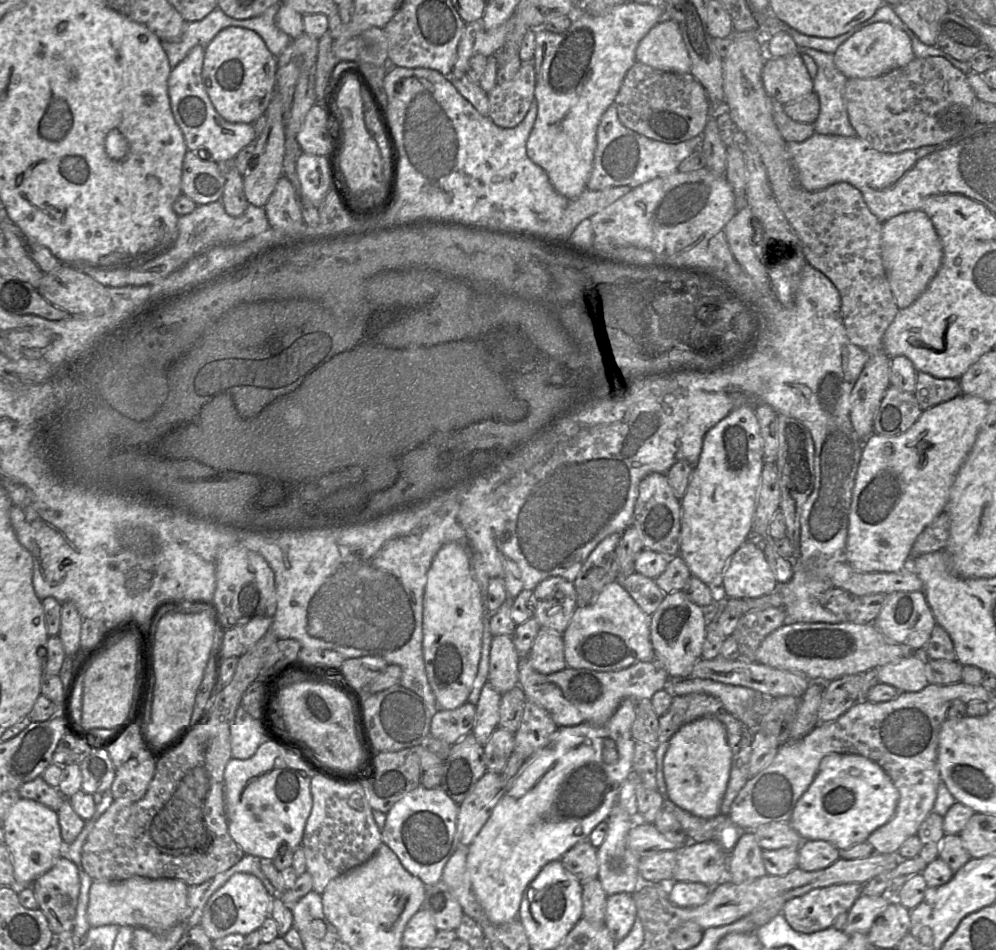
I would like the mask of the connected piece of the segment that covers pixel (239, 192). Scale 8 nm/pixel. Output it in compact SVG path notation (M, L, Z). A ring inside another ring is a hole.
M234 158L218 162L218 167L225 186L220 201L229 215L239 217L250 204L244 191L244 177L237 169Z

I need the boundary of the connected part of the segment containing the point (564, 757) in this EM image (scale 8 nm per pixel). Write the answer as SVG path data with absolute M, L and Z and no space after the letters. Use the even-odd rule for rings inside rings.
M625 698L603 725L584 722L558 727L551 741L527 759L521 773L499 799L488 820L467 847L466 867L472 892L493 924L518 918L523 893L541 869L551 861L560 860L575 844L588 840L593 829L607 820L618 802L622 784L633 771L635 740L631 727L635 709L636 700Z

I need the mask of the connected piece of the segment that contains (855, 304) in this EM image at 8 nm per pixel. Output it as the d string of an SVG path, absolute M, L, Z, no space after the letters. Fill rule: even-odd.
M733 32L731 38L729 53L723 59L724 107L735 124L738 139L752 143L756 147L765 166L772 193L785 218L800 238L806 261L826 275L838 290L841 296L841 315L849 340L869 356L850 396L850 420L858 438L863 441L873 433L874 415L891 385L891 358L884 350L883 336L899 310L881 257L883 223L869 210L861 192L847 182L839 182L818 191L807 191L802 187L795 163L788 152L787 142L782 138L773 118L774 100L766 93L763 86L762 71L767 55L762 39L754 32Z

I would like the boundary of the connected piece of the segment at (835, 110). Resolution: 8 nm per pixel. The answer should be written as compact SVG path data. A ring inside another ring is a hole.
M799 48L799 53L806 53L817 65L813 91L819 98L820 111L813 124L815 133L844 137L856 136L849 121L844 100L848 78L836 67L834 54L813 48Z

